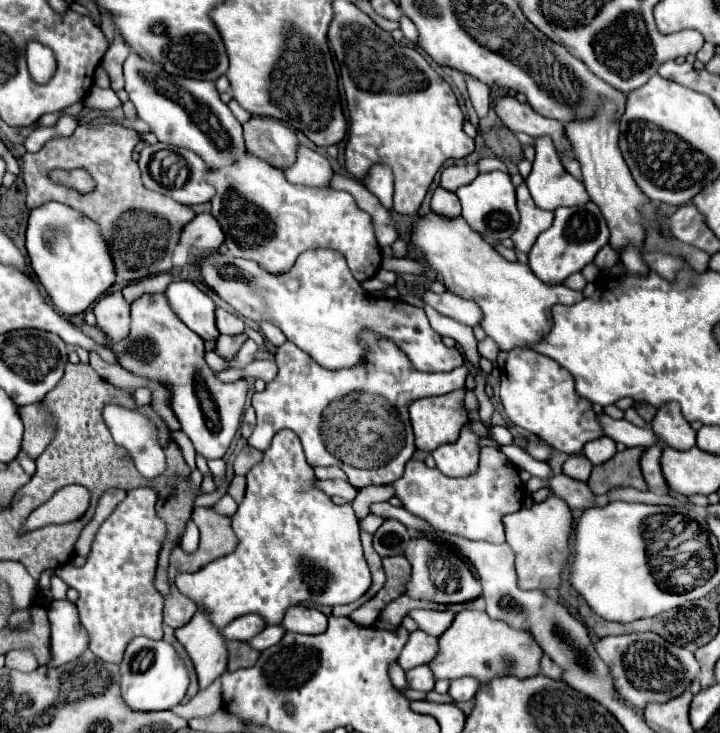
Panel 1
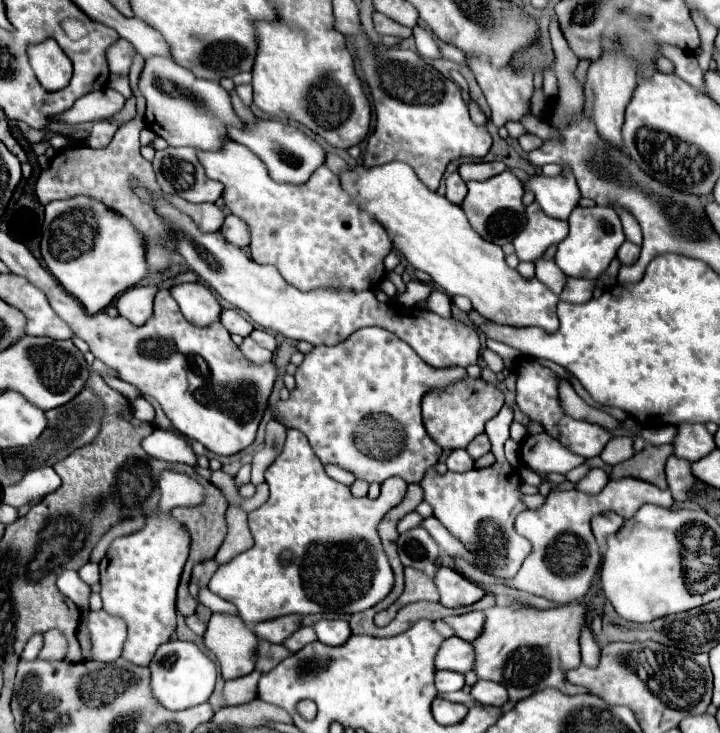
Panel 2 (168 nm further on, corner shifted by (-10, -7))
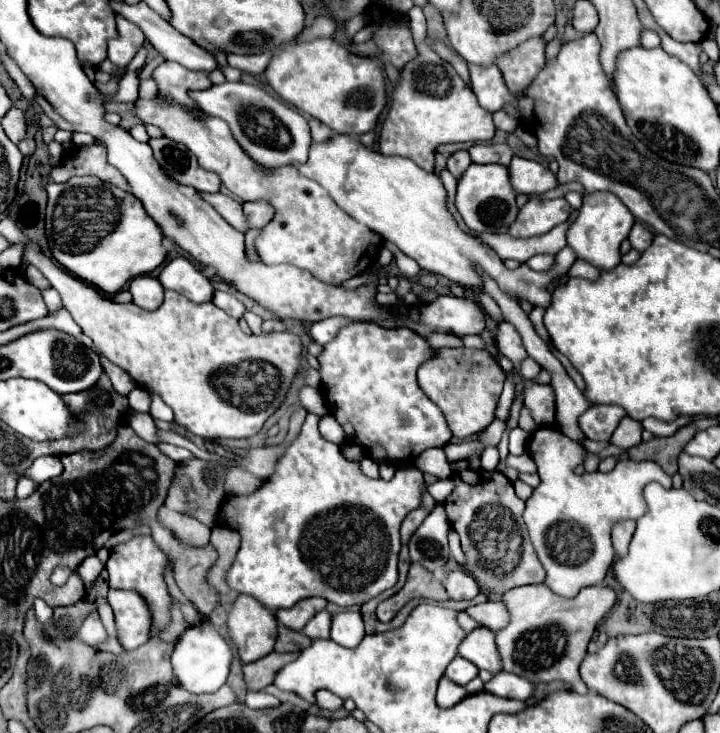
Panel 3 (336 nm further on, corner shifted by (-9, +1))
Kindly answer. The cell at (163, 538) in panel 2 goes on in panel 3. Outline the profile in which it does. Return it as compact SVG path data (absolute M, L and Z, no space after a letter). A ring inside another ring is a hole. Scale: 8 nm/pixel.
M133 536L129 538L127 542L115 546L111 550L111 556L105 564L107 572L109 572L109 588L111 590L131 590L131 592L137 592L149 612L151 612L151 632L149 632L149 638L157 638L171 622L171 608L173 608L173 598L169 596L167 592L167 584L163 580L163 574L165 574L165 568L171 566L171 558L153 542L151 536Z

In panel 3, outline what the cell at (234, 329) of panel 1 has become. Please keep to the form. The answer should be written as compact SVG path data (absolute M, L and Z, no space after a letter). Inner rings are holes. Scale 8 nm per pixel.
M215 292L213 304L215 304L217 308L225 310L229 316L233 316L233 318L237 318L237 320L243 318L243 314L245 314L245 306L243 306L233 294L227 294L227 292Z

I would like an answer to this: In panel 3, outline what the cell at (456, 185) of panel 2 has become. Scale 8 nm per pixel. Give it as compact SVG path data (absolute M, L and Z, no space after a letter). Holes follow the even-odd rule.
M459 150L447 160L447 170L455 176L455 180L461 180L461 176L469 168L469 164L471 164L471 158L467 156L467 150Z

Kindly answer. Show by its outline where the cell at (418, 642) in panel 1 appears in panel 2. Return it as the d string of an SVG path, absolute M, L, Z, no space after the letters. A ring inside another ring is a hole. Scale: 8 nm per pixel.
M448 638L440 646L436 654L436 668L438 670L454 670L454 672L470 672L474 664L472 642L460 638Z

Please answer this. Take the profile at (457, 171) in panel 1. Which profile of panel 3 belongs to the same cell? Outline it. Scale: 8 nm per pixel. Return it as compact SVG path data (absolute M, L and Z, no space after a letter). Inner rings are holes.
M477 144L469 148L473 164L503 164L509 166L513 150L507 144Z

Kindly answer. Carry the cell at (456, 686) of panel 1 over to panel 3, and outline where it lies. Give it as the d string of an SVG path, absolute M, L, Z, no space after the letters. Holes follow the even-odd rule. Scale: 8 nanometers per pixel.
M497 672L493 678L485 684L485 692L491 692L501 698L515 698L515 700L527 700L533 694L533 684L529 680L523 680L515 674Z

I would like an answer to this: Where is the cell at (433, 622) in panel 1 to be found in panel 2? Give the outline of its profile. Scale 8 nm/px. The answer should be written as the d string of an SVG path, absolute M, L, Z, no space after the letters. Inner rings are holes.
M468 612L462 616L448 616L444 620L456 630L456 636L468 642L476 640L476 636L484 630L484 612Z

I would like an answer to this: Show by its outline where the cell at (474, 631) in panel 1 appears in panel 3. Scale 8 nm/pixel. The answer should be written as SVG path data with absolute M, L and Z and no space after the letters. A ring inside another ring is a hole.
M535 584L535 586L519 586L513 590L507 590L503 594L503 604L507 606L507 612L509 612L509 624L503 630L495 632L495 644L499 650L501 662L503 662L503 670L523 676L535 684L537 682L547 684L553 680L561 680L561 682L567 682L571 690L579 694L589 692L579 676L579 664L583 656L587 654L587 644L595 632L597 622L615 604L615 592L605 586L589 586L589 588L579 590L575 598L561 598L561 596L555 596L545 584Z

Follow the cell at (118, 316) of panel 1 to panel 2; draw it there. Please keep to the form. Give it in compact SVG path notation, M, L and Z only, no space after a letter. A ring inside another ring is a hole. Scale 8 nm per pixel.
M134 286L126 290L116 300L116 308L120 316L128 318L136 326L142 326L152 316L152 304L154 304L156 292L158 292L158 286Z

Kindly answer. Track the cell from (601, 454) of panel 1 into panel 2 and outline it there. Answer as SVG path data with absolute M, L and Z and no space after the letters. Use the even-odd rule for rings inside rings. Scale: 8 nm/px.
M616 436L612 438L606 448L602 450L600 458L606 462L606 464L618 464L618 462L624 462L628 458L632 458L634 454L634 446L632 446L632 438L630 436Z

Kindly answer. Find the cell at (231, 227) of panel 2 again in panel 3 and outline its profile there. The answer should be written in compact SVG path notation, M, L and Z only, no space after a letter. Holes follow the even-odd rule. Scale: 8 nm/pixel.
M245 202L243 214L247 218L247 228L255 230L255 228L263 228L271 222L273 208L267 202Z

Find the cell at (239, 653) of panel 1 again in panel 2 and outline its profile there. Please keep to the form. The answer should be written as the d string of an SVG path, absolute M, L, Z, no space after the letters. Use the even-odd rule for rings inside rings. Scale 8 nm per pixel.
M260 640L256 670L270 672L276 664L280 664L288 656L292 656L292 652L288 652L288 648L284 648L282 644L268 644L266 640Z

